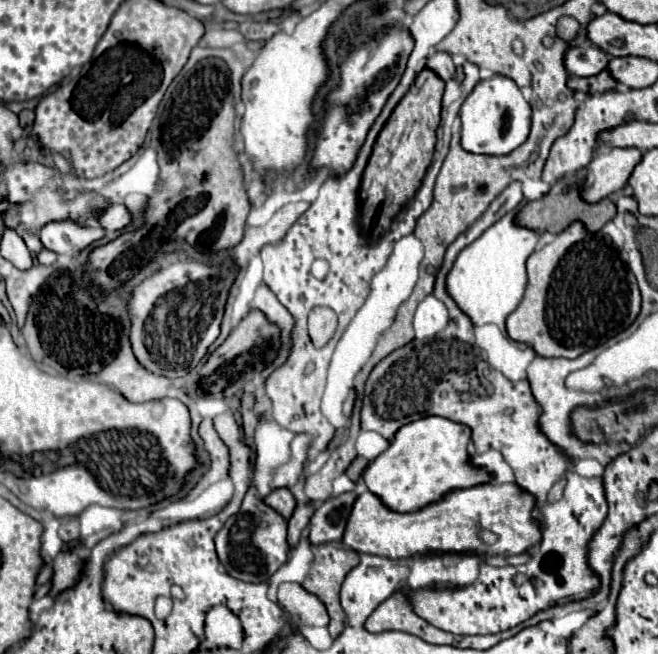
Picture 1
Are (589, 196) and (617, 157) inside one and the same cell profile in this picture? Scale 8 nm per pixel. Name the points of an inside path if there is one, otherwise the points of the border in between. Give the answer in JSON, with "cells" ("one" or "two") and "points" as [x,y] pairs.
{"cells":"one","points":[[605,175]]}

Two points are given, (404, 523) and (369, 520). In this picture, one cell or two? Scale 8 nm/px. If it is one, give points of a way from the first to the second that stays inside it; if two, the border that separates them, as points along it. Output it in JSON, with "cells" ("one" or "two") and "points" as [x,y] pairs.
{"cells":"one","points":[[370,523]]}

